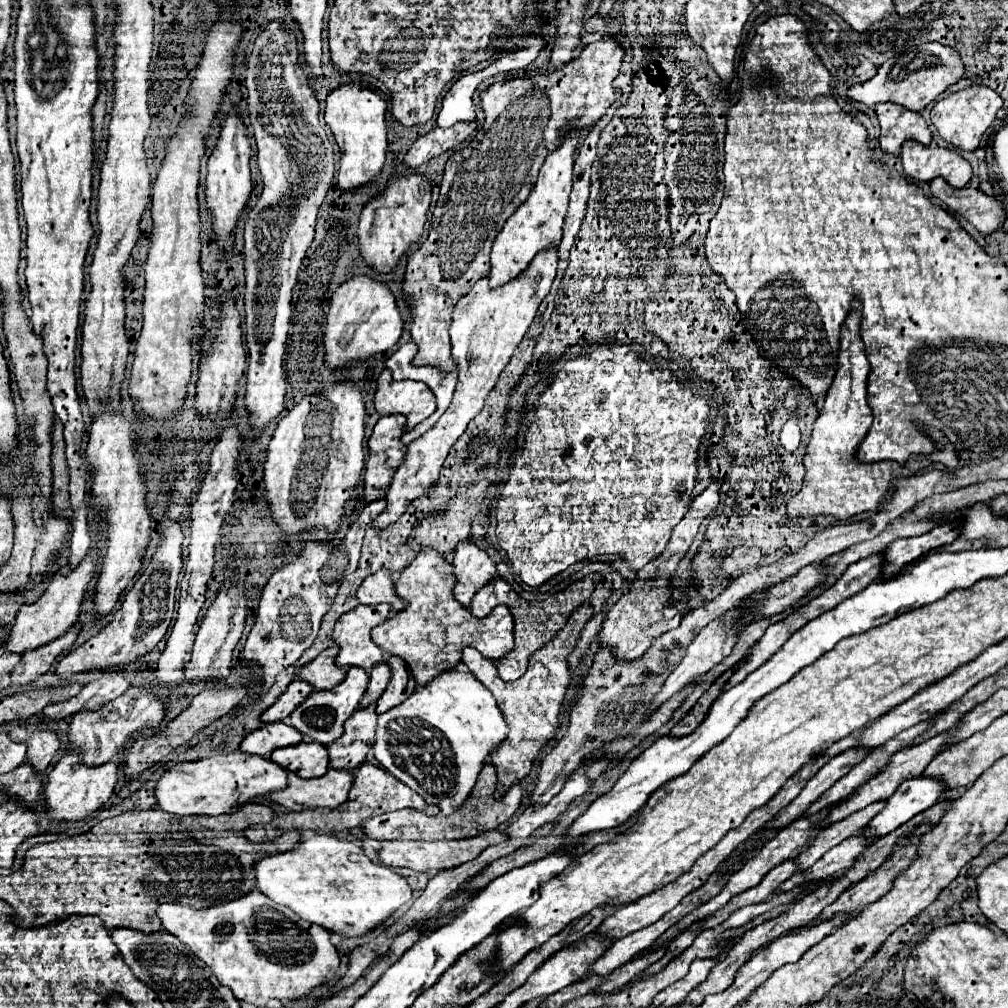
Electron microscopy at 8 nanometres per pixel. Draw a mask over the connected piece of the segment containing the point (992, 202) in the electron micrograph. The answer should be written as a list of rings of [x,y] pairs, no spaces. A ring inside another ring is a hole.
[[[943,178],[931,182],[931,194],[939,198],[951,212],[963,216],[981,234],[991,234],[999,230],[1005,222],[1003,204],[995,198],[983,194],[977,188],[953,188]]]

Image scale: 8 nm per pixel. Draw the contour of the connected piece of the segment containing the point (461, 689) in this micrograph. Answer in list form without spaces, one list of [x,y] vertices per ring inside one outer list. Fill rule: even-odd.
[[[389,658],[387,664],[391,666],[393,676],[391,676],[391,682],[389,682],[385,694],[377,700],[377,714],[381,714],[381,716],[379,716],[377,738],[375,738],[375,746],[373,746],[375,758],[381,764],[381,768],[385,768],[391,776],[395,776],[405,786],[409,786],[411,790],[421,794],[427,804],[435,804],[441,808],[441,812],[445,816],[451,816],[459,806],[463,806],[463,802],[471,794],[471,790],[477,782],[477,776],[479,776],[481,768],[485,766],[485,762],[489,760],[491,752],[507,738],[509,726],[507,726],[501,710],[497,708],[493,694],[471,672],[467,672],[467,668],[459,666],[457,670],[439,674],[427,686],[415,688],[415,678],[409,674],[409,670],[407,670],[405,662],[401,662],[401,658]]]

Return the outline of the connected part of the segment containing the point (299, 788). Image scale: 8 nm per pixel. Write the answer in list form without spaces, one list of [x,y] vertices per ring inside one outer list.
[[[329,768],[325,776],[313,780],[305,780],[289,772],[289,786],[285,790],[279,790],[279,794],[269,794],[269,800],[293,812],[313,808],[337,808],[347,800],[351,784],[351,770]]]

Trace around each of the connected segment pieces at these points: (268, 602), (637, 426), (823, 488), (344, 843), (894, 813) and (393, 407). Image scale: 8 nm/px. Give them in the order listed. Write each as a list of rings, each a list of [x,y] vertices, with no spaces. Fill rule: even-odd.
[[[355,522],[341,536],[341,540],[333,540],[329,544],[303,542],[305,550],[299,554],[299,558],[275,572],[267,582],[259,602],[257,620],[243,650],[245,662],[255,662],[263,668],[263,692],[267,692],[275,684],[275,676],[287,666],[295,664],[317,638],[321,618],[331,608],[341,580],[357,568],[363,536],[365,530],[359,526],[359,522]]]
[[[615,342],[611,346],[595,346],[587,350],[585,354],[571,358],[565,362],[565,366],[549,380],[547,388],[539,392],[537,408],[535,408],[535,418],[525,434],[525,446],[521,456],[515,460],[507,482],[503,484],[501,496],[495,504],[495,518],[497,518],[497,540],[499,546],[505,550],[509,562],[513,564],[515,574],[521,578],[531,588],[537,588],[545,582],[549,582],[553,576],[559,572],[567,570],[575,562],[583,560],[593,560],[599,556],[617,556],[629,566],[639,572],[645,564],[655,560],[659,554],[665,552],[667,542],[671,538],[673,528],[679,524],[679,520],[685,516],[691,504],[691,494],[697,482],[697,458],[699,458],[699,444],[703,436],[707,434],[709,422],[711,420],[711,400],[707,396],[695,394],[693,390],[687,390],[681,386],[677,374],[667,368],[667,366],[657,366],[647,360],[643,360],[635,350],[631,350],[629,344]]]
[[[853,302],[841,326],[837,372],[823,398],[819,416],[813,424],[811,440],[807,444],[807,454],[803,460],[807,474],[803,480],[803,488],[787,502],[789,516],[831,514],[839,520],[847,520],[865,510],[875,510],[881,498],[889,492],[889,484],[897,480],[893,478],[893,466],[889,466],[889,462],[863,464],[855,456],[873,422],[872,411],[867,402],[870,364],[863,352],[859,322],[861,302]]]
[[[311,834],[303,836],[297,850],[267,856],[253,868],[257,874],[257,888],[265,896],[269,896],[275,904],[287,906],[291,912],[295,912],[299,918],[323,926],[329,932],[335,932],[343,938],[355,938],[363,936],[375,928],[379,928],[387,918],[393,916],[413,894],[407,880],[401,878],[397,872],[383,864],[371,862],[361,848],[357,848],[349,840],[339,840],[331,834]]]
[[[921,776],[909,778],[895,790],[885,808],[877,816],[873,816],[873,820],[869,820],[869,824],[861,832],[865,832],[867,840],[887,836],[919,812],[931,808],[941,792],[945,792],[945,786],[941,786],[941,782],[933,782],[931,778]]]
[[[385,370],[377,382],[375,410],[381,416],[403,414],[407,416],[405,430],[413,430],[419,422],[435,412],[435,394],[423,382],[415,380],[393,380],[391,372]]]

